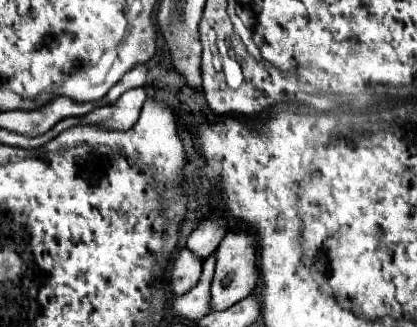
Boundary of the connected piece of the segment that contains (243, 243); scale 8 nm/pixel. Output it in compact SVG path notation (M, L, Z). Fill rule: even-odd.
M229 230L217 248L217 266L211 284L211 308L227 310L235 302L247 298L259 282L257 272L257 246L255 238L245 230Z

